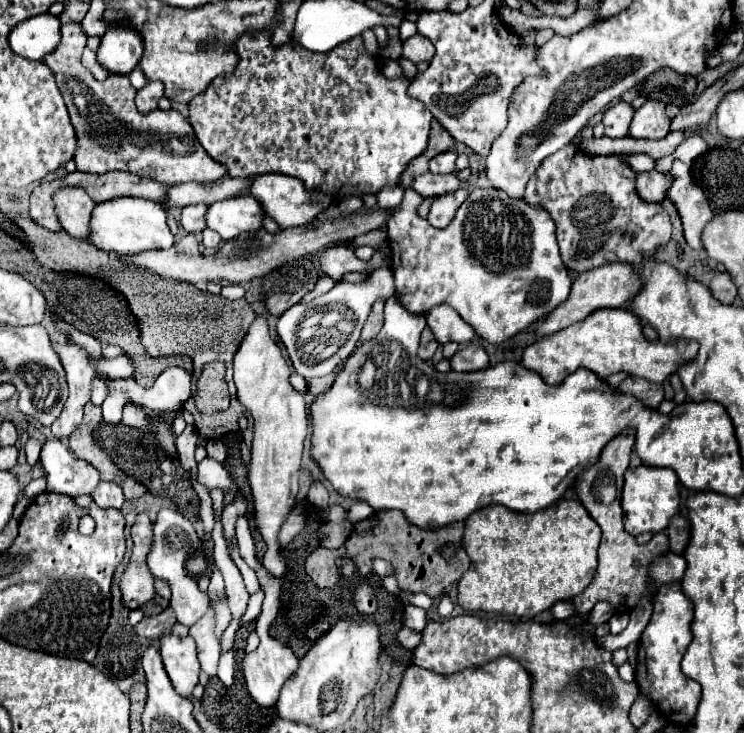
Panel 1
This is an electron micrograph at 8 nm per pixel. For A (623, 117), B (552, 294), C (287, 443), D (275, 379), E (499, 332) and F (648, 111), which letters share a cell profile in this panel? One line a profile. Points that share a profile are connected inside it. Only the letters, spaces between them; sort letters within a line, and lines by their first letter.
A
B E
C D
F

